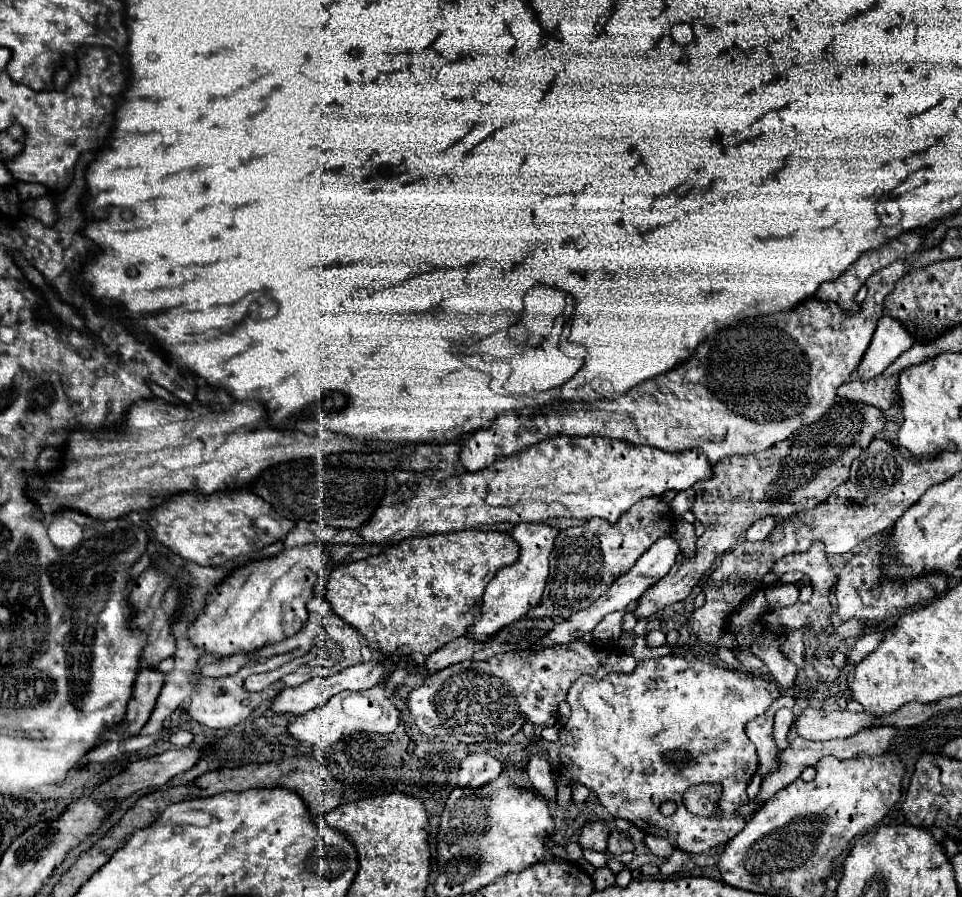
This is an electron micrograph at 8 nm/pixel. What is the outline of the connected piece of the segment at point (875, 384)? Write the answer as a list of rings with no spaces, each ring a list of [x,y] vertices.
[[[878,375],[870,381],[848,381],[838,389],[840,397],[852,399],[852,401],[870,401],[874,407],[886,411],[890,407],[890,395],[894,393],[898,383],[898,375],[886,377]]]

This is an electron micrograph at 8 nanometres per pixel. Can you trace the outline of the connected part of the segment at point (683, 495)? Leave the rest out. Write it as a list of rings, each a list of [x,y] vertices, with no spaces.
[[[690,488],[686,491],[678,492],[671,501],[671,511],[676,516],[682,516],[686,511],[690,510],[696,498],[695,491]]]

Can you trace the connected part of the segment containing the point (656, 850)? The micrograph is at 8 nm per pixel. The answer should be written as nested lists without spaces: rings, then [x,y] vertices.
[[[646,835],[644,837],[644,845],[648,847],[648,851],[656,857],[662,857],[662,859],[668,859],[674,851],[674,847],[670,847],[670,843],[666,843],[666,839],[662,837],[656,837],[656,835]]]

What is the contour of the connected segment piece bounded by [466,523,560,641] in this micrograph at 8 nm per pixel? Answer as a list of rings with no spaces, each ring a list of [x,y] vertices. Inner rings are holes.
[[[518,523],[514,527],[514,531],[510,535],[520,547],[518,561],[508,567],[498,569],[494,579],[488,583],[480,613],[466,631],[468,637],[472,637],[476,641],[492,639],[502,627],[506,627],[514,621],[520,621],[540,601],[540,597],[544,593],[546,579],[548,579],[548,559],[550,559],[552,545],[554,545],[558,531],[560,529],[548,527],[544,523]]]

